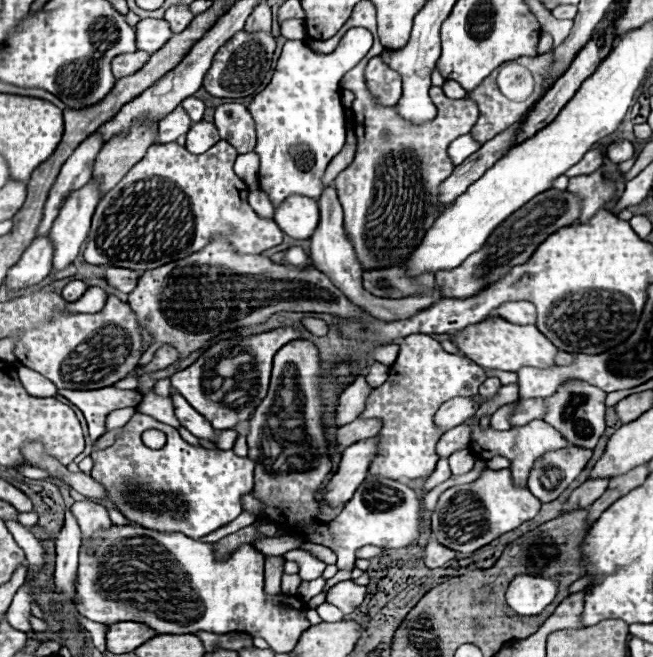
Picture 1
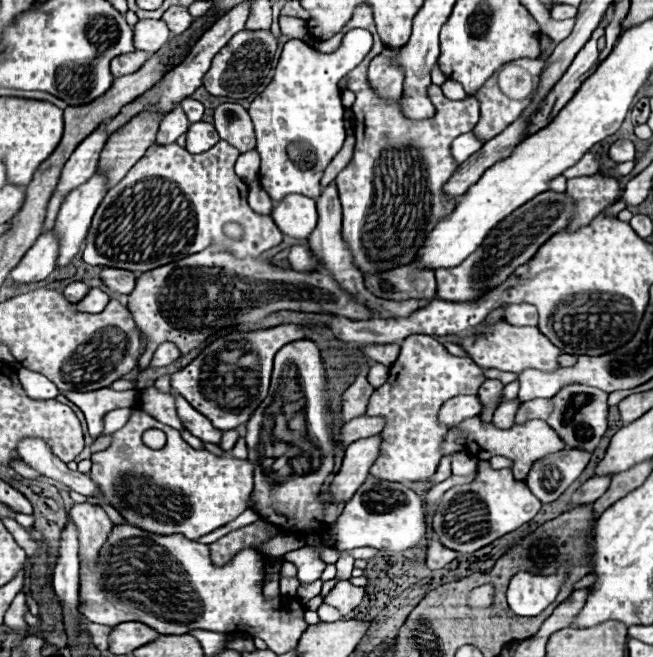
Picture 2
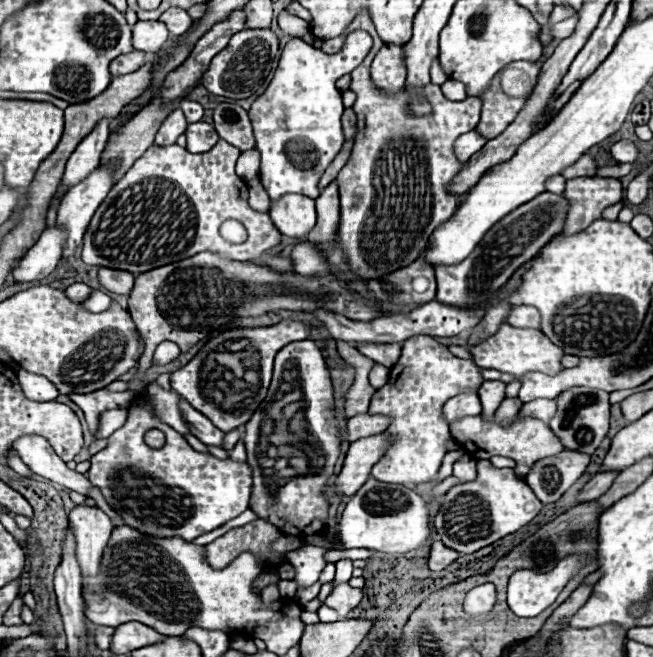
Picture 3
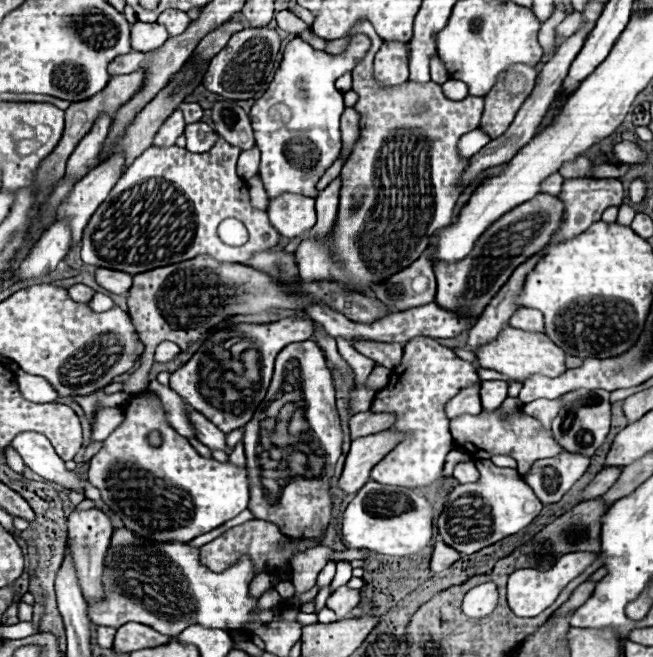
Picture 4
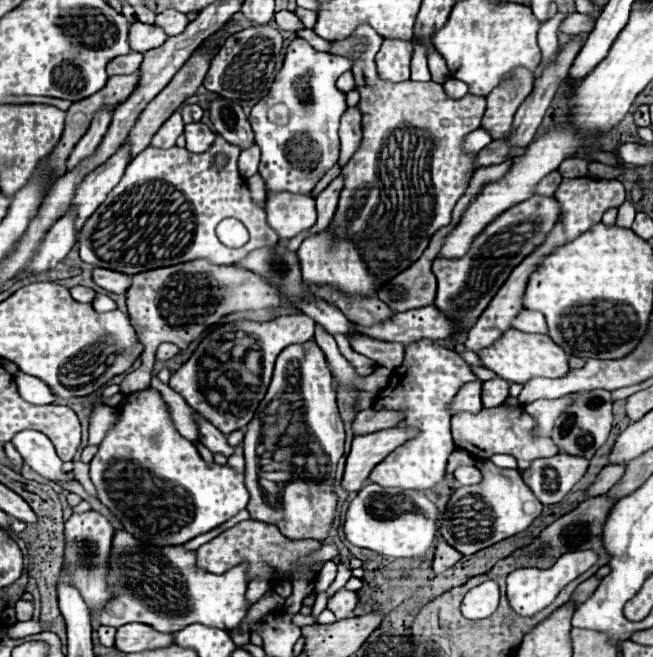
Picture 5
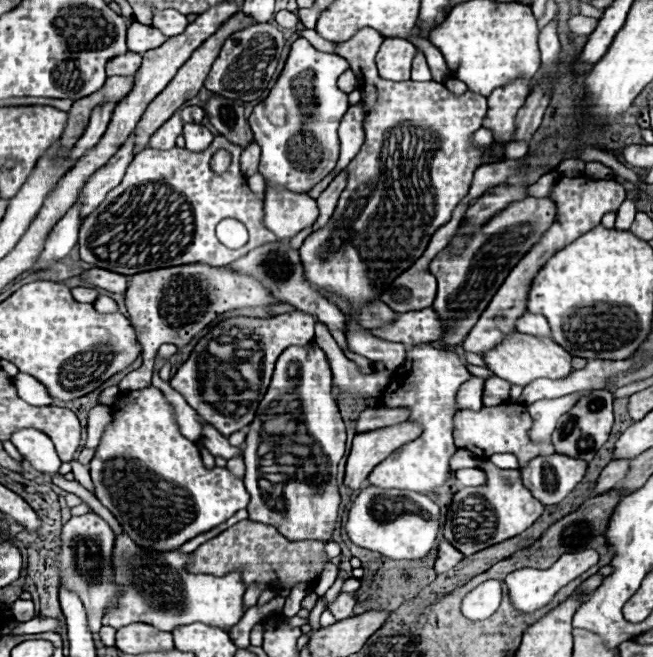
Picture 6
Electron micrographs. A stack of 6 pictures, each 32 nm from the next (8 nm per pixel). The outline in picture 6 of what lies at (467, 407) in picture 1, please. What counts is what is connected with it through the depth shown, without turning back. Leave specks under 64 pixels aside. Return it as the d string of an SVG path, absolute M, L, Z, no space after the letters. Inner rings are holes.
M472 378L464 382L464 386L458 390L456 396L456 408L458 410L480 410L482 408L482 388L484 380L482 378Z

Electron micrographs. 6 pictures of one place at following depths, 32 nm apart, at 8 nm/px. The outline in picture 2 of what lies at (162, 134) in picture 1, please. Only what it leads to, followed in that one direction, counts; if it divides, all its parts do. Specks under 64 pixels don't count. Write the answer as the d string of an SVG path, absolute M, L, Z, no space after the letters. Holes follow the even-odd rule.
M176 106L170 114L166 114L160 122L160 130L156 134L156 144L172 144L180 134L186 134L190 122L180 106Z

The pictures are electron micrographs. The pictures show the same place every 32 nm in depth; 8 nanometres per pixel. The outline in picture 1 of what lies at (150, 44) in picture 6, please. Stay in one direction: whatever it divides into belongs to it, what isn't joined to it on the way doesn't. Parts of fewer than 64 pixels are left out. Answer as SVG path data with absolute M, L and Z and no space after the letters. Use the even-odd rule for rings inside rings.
M144 18L136 26L136 46L138 50L154 54L172 38L170 26L156 18Z

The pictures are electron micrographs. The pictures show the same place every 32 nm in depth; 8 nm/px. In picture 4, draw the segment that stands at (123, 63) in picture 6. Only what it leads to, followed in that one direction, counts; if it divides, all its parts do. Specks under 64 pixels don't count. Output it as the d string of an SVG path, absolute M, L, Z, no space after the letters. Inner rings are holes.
M130 52L130 54L124 54L124 56L118 56L118 58L114 58L112 62L110 62L110 66L108 66L108 72L110 72L110 76L120 76L120 74L132 74L134 70L138 70L138 68L142 68L142 62L144 62L144 54L134 54L134 52Z

